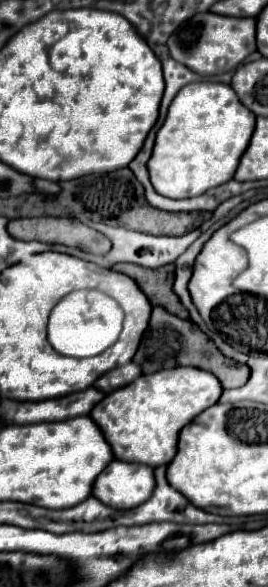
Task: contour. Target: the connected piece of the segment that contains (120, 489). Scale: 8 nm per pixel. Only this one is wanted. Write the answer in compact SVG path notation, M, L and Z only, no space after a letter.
M113 460L95 480L93 496L105 500L111 508L137 508L153 494L153 468L147 464L129 464Z

